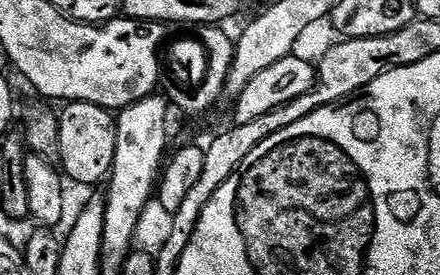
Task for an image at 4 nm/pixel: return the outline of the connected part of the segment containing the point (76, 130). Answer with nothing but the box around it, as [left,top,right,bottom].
[58,103,118,183]

